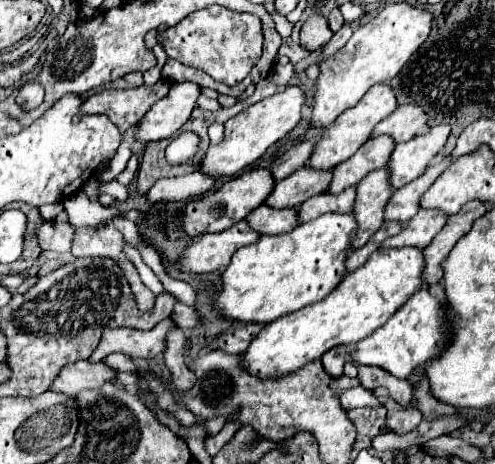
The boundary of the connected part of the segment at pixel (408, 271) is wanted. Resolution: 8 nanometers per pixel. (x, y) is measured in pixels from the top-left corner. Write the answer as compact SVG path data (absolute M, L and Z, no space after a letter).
M406 246L376 250L364 266L346 274L342 286L338 286L330 298L322 298L322 302L314 302L312 306L304 306L270 322L242 354L244 368L258 378L286 376L288 372L320 358L334 346L360 342L362 338L374 334L378 326L384 326L384 322L392 318L396 310L412 298L412 294L428 286L424 282L424 268L426 260L422 248Z

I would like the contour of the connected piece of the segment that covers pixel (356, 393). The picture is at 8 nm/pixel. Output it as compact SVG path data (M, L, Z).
M358 386L354 390L348 390L340 396L340 404L344 410L350 410L350 408L360 408L360 406L384 406L372 390L366 390L364 386Z

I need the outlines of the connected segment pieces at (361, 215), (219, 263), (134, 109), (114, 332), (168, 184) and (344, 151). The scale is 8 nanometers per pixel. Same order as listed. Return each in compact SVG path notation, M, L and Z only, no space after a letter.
M378 168L358 182L358 196L354 204L354 216L358 218L358 234L354 248L362 248L382 226L386 204L392 198L390 170Z
M246 220L238 222L236 226L224 232L202 234L194 238L190 248L184 250L180 258L180 268L196 274L224 270L238 248L254 244L258 240L260 240L260 234Z
M158 80L154 86L142 84L136 88L102 90L84 102L82 114L106 114L120 132L126 132L138 118L144 118L150 106L164 98L170 88L172 84Z
M162 320L152 330L132 330L132 328L106 328L102 332L100 344L92 354L92 362L102 360L106 354L123 352L132 359L159 359L166 352L166 336L174 328L174 320Z
M192 172L188 176L158 180L148 190L148 202L158 202L158 200L166 200L166 202L170 202L170 200L186 200L186 198L192 198L192 196L208 192L216 182L218 182L216 176L202 174L202 172Z
M378 84L372 86L364 96L362 102L358 102L358 106L346 110L346 114L340 114L340 118L336 118L320 136L318 144L314 146L314 152L310 156L310 166L312 168L334 168L340 162L348 160L352 154L356 154L356 150L370 138L374 126L378 122L382 122L382 118L390 116L396 110L396 94L388 84Z

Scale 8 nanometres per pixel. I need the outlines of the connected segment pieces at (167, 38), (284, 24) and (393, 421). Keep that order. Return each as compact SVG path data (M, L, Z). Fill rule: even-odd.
M210 6L186 16L174 28L158 34L166 54L184 66L194 66L210 74L214 80L224 84L242 82L262 52L262 24L260 18L252 14L240 14L226 10L222 6Z
M271 2L264 3L266 10L270 13L275 23L275 28L282 38L288 38L291 35L294 24L289 22L285 16L277 13L274 4Z
M402 408L388 412L388 426L392 432L412 432L422 422L422 414L418 408Z

